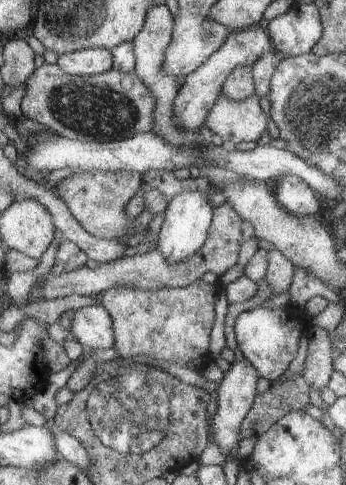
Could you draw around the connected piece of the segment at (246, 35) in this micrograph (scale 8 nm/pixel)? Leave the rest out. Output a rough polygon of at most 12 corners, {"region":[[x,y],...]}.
{"region":[[264,24],[230,32],[184,78],[173,122],[199,131],[234,67],[275,47]]}

